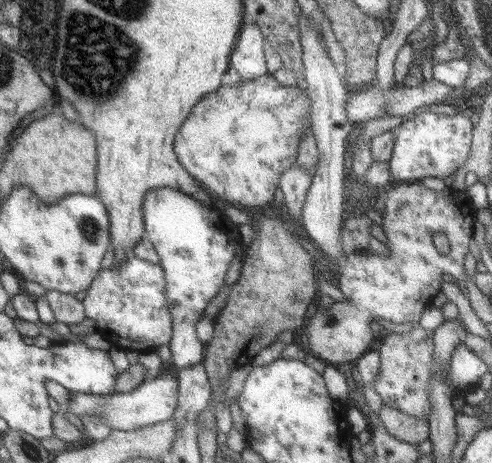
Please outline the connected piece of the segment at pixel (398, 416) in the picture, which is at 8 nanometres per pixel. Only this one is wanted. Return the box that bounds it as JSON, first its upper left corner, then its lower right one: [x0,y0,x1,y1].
[378,405,430,445]

